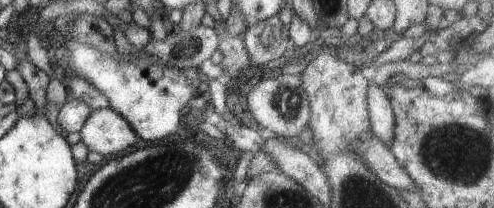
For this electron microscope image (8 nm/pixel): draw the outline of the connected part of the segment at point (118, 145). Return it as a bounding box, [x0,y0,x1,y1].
[79,107,138,157]

